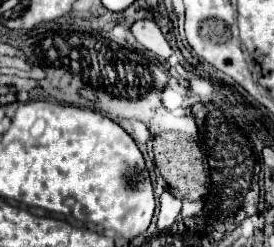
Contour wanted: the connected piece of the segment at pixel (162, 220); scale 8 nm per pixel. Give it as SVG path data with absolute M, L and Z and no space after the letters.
M164 190L160 196L160 212L158 212L158 228L170 228L180 216L180 198L170 190Z

